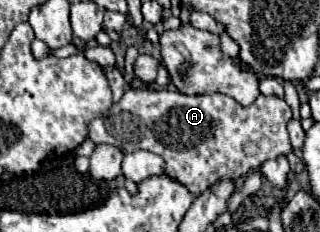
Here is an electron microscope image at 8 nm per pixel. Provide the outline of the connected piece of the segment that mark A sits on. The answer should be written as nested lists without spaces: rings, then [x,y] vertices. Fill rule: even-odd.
[[[128,88],[120,102],[88,122],[88,140],[112,144],[122,152],[148,150],[164,158],[166,176],[184,184],[192,194],[202,194],[220,178],[240,178],[270,158],[292,152],[286,124],[292,112],[284,98],[258,96],[252,106],[242,108],[224,94],[184,96],[170,90]]]

